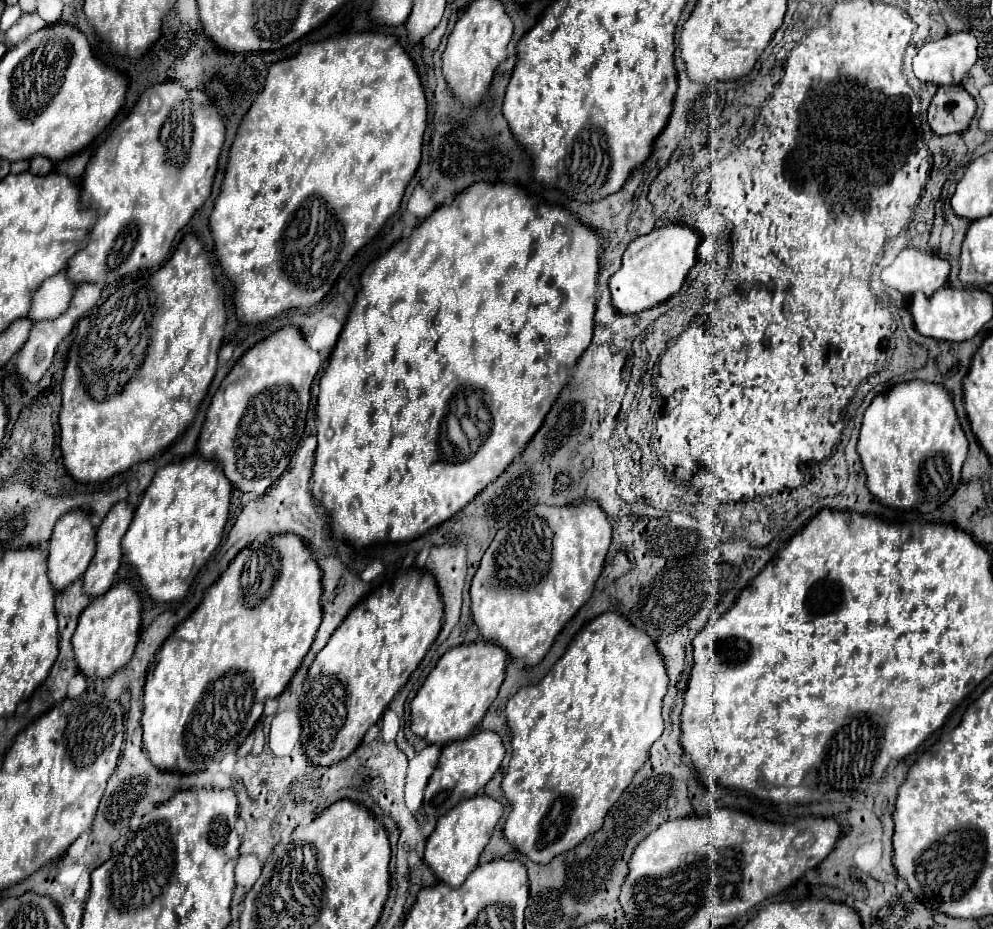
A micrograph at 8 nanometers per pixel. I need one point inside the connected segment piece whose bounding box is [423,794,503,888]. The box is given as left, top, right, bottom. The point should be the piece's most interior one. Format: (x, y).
(453, 850)

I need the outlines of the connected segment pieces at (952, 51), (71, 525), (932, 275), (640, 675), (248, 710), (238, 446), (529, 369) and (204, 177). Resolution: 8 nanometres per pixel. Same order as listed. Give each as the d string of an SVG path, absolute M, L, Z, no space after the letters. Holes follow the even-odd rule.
M955 32L925 44L913 58L913 72L921 82L951 86L961 84L975 62L977 38L969 32Z
M71 510L67 514L63 514L51 534L49 540L49 558L47 558L47 576L51 586L61 592L67 586L71 586L75 580L79 580L83 576L83 572L87 570L91 558L95 554L95 528L89 520L89 514L85 514L83 510Z
M903 250L893 264L883 270L883 282L903 296L913 296L915 292L933 294L945 286L949 274L949 262L919 250Z
M601 614L597 618L593 618L569 644L569 648L565 650L565 654L557 660L557 664L549 670L549 674L535 686L527 686L521 688L513 698L509 698L507 706L505 706L505 714L507 714L507 724L511 730L511 746L513 746L513 756L507 768L507 774L501 782L501 790L511 806L509 816L505 820L505 828L503 828L503 836L507 838L507 842L519 850L521 854L525 854L527 858L531 858L533 862L539 864L549 864L557 854L563 854L567 850L573 850L577 844L581 844L591 832L597 832L603 824L605 814L609 812L609 808L619 800L619 796L623 794L623 790L631 784L635 772L645 764L647 756L649 756L649 748L653 746L653 742L663 734L663 718L661 718L661 700L667 692L667 670L663 664L661 654L657 652L653 640L643 632L637 630L633 624L629 624L623 616L619 614Z
M281 534L281 536L271 536L269 540L261 542L261 544L251 544L247 548L243 548L235 560L229 564L229 568L223 572L223 576L205 592L203 602L199 604L199 608L177 628L177 632L173 632L173 636L169 636L169 640L165 640L165 644L161 646L161 650L157 652L145 688L143 688L143 718L141 718L141 726L143 726L143 746L145 752L149 756L149 760L167 772L181 772L181 774L193 774L193 772L203 772L207 770L211 764L221 762L221 758L225 754L235 752L243 740L253 732L257 720L263 714L263 704L269 698L277 698L289 684L291 676L295 674L295 670L301 666L301 660L305 658L305 654L309 652L315 632L319 630L321 624L321 568L319 564L313 560L311 552L305 548L305 542L293 534Z
M285 326L265 340L249 348L243 358L231 368L227 378L221 382L207 410L205 424L199 436L199 454L207 460L219 460L225 476L241 492L253 492L261 496L287 468L295 454L299 440L305 430L305 416L309 408L311 382L321 368L321 358L309 348L305 338L295 326Z
M477 182L461 192L449 206L437 208L421 226L413 230L409 240L397 242L389 252L365 268L361 274L361 290L331 354L329 366L321 376L321 392L317 398L319 446L315 450L311 490L319 506L323 506L329 516L333 538L345 540L357 550L379 542L415 540L465 508L525 450L527 442L541 428L561 388L567 384L567 372L571 364L577 362L591 342L599 256L601 236L597 236L597 232L585 224L579 224L567 210L559 206L537 204L537 200L533 200L515 184ZM451 418L457 418L461 426L457 440L449 432Z
M163 82L147 88L133 112L109 134L85 168L81 204L97 210L97 222L91 228L87 246L69 260L67 278L75 286L83 282L105 284L111 274L119 278L159 268L169 256L177 232L189 224L193 214L209 198L223 142L223 120L201 90L185 90L177 82Z

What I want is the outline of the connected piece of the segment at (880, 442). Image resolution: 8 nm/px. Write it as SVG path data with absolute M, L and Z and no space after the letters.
M913 380L897 384L889 392L875 396L863 416L857 452L867 476L867 488L883 506L933 512L951 498L961 482L961 466L967 456L967 438L957 420L951 394L943 386Z

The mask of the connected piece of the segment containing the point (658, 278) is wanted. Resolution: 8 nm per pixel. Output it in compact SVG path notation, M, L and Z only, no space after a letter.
M667 224L651 230L645 236L635 238L625 250L623 266L609 278L613 306L621 314L637 314L669 300L681 290L689 268L695 264L697 246L697 232L681 224Z

